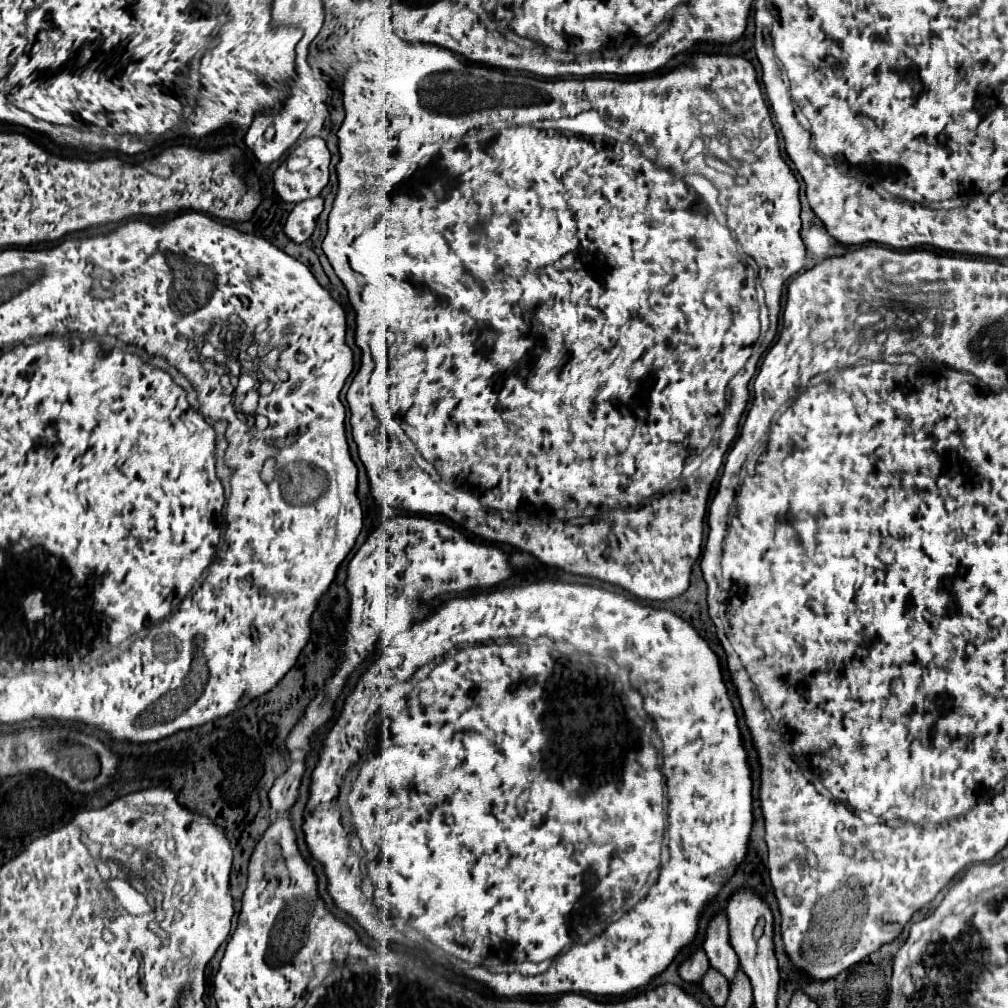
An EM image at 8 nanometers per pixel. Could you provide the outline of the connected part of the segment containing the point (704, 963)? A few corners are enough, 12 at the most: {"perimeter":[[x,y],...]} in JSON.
{"perimeter":[[698,949],[680,965],[686,983],[700,983],[708,971],[708,957]]}

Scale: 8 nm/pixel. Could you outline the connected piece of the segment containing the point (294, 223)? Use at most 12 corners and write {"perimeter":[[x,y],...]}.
{"perimeter":[[322,197],[298,203],[284,225],[294,243],[304,243],[316,229]]}

